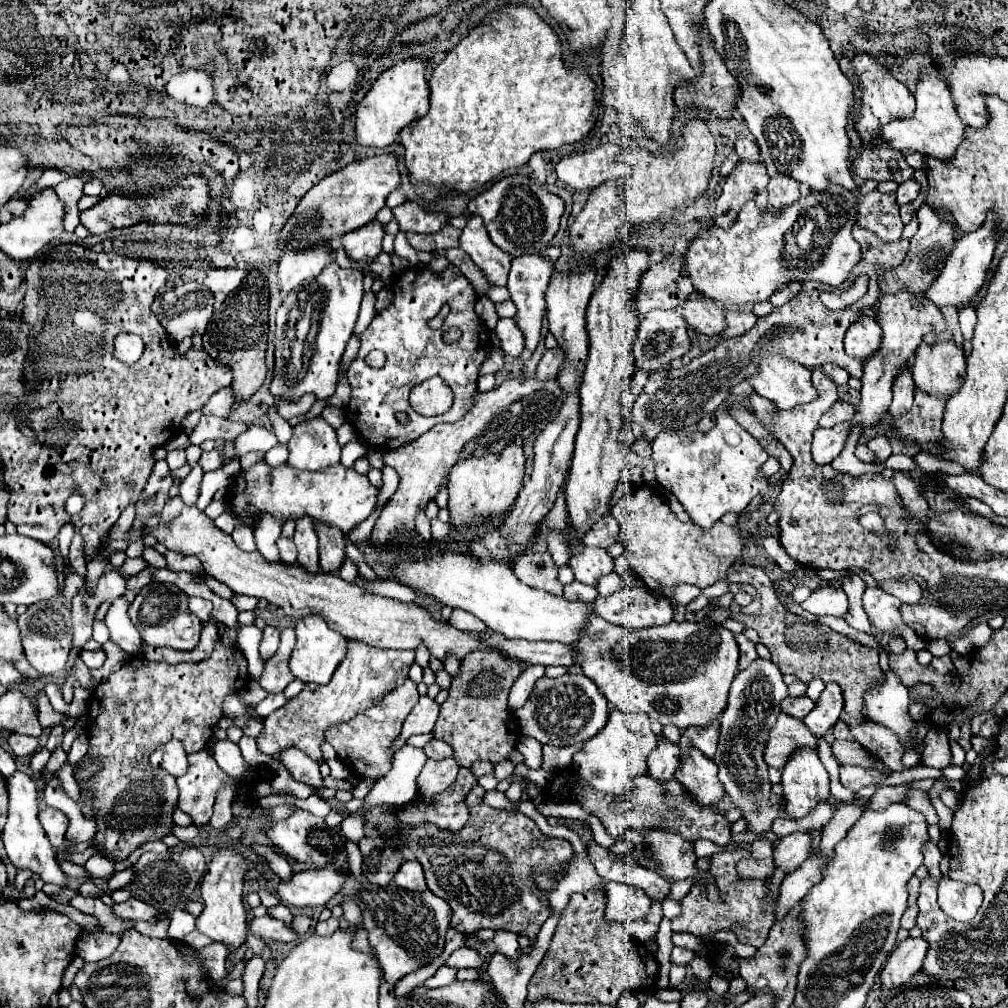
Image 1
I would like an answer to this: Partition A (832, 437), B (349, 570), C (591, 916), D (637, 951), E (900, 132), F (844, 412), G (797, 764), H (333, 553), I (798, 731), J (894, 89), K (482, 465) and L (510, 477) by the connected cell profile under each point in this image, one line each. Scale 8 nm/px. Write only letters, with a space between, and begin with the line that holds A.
A
B
C D
E
F
G
H
I
J
K L

